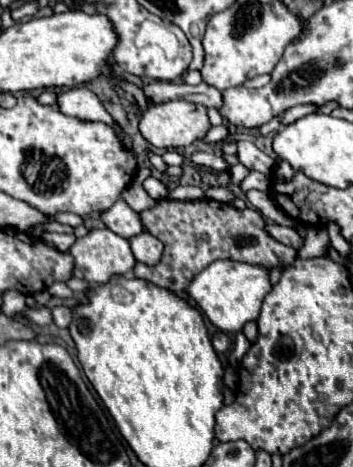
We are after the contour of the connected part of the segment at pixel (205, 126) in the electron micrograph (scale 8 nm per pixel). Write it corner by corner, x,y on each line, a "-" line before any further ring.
181,99
179,101
165,101
159,105
151,103
139,123
139,129
141,129
143,137
147,139
147,143
153,147
161,147
161,149
187,147
193,141
205,137
211,127
213,125
209,123
209,115
207,115
205,105
197,105
197,103
189,103
189,101
181,101

